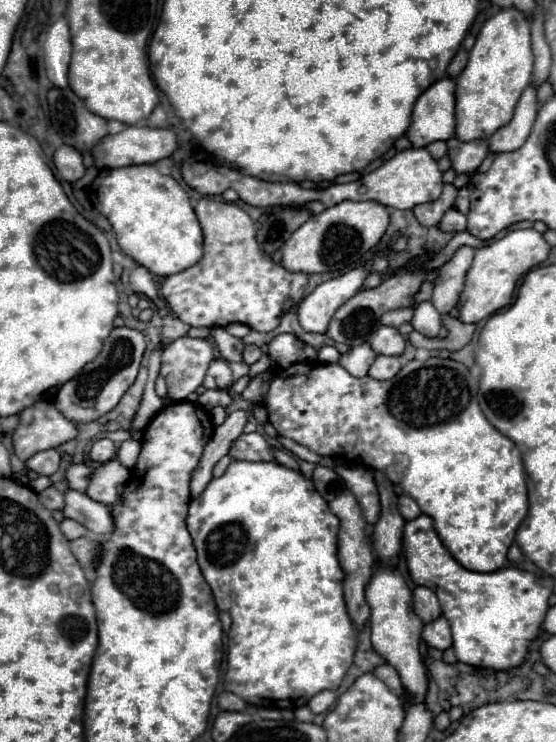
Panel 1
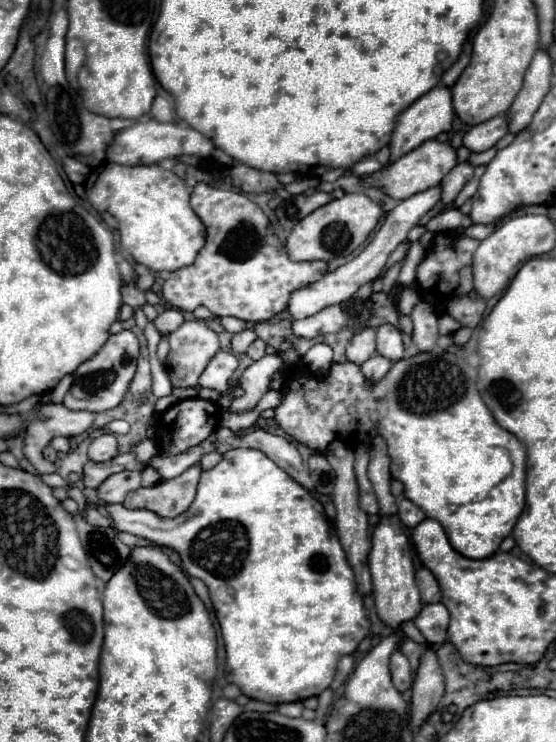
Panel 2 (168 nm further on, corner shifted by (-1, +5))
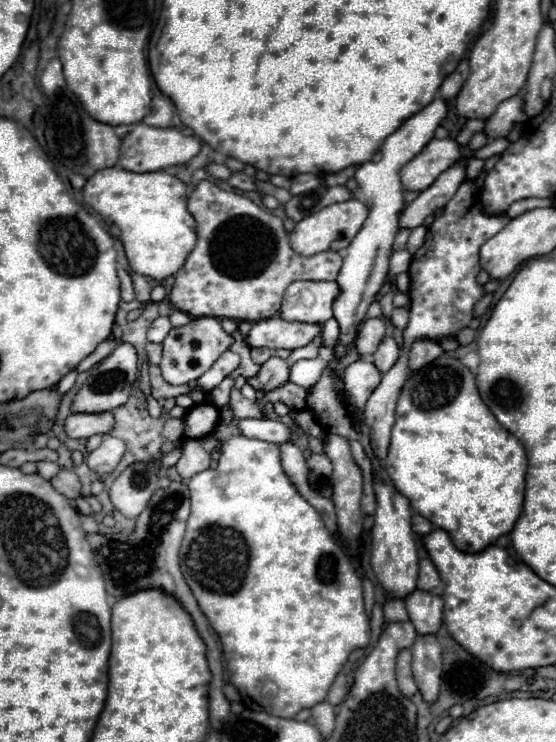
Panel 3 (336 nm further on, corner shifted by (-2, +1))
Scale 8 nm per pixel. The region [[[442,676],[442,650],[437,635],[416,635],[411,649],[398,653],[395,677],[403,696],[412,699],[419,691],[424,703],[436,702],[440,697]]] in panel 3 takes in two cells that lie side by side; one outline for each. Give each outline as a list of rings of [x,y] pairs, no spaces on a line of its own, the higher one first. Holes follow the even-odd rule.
[[[416,635],[411,646],[412,673],[423,702],[432,704],[440,697],[443,676],[442,650],[437,635]]]
[[[404,649],[398,653],[395,664],[395,677],[398,689],[403,696],[410,699],[417,693],[417,687],[412,673],[412,660],[411,649]]]

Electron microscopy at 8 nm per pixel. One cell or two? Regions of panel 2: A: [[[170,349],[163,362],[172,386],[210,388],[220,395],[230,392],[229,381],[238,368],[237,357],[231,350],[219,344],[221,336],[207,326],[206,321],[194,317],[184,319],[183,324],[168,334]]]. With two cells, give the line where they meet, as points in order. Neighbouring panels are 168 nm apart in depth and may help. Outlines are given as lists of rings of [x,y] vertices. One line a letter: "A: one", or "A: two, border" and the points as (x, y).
A: two, border (222, 347), (206, 364), (197, 378), (196, 386)

